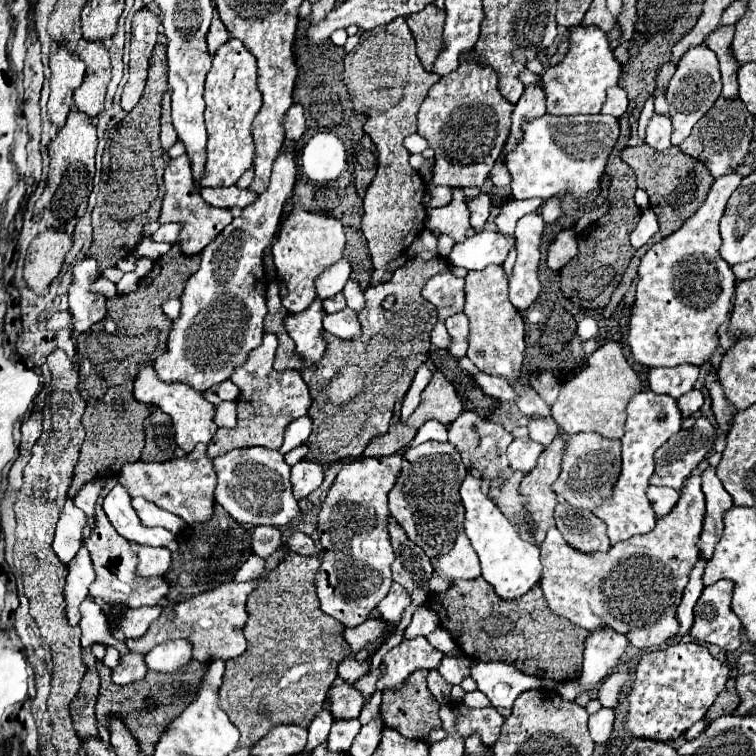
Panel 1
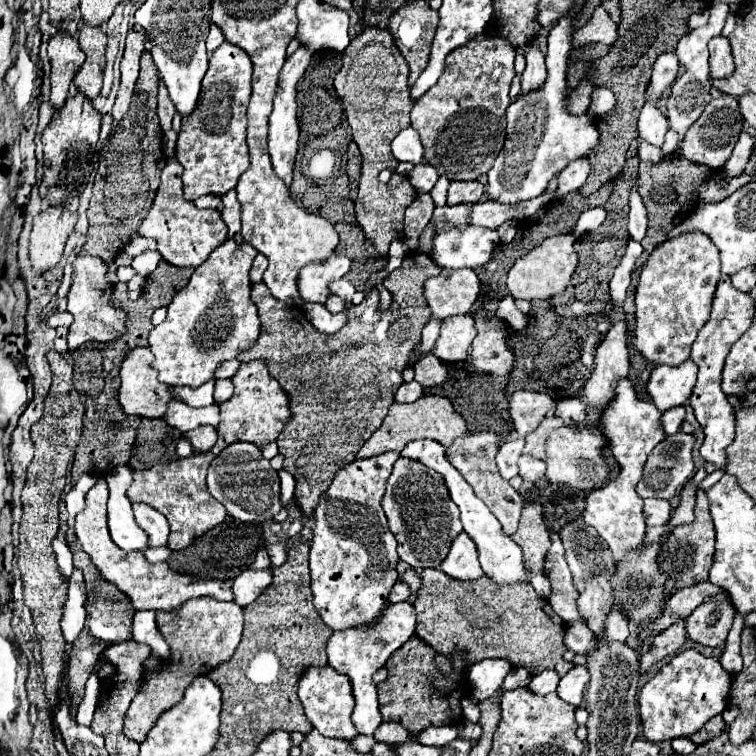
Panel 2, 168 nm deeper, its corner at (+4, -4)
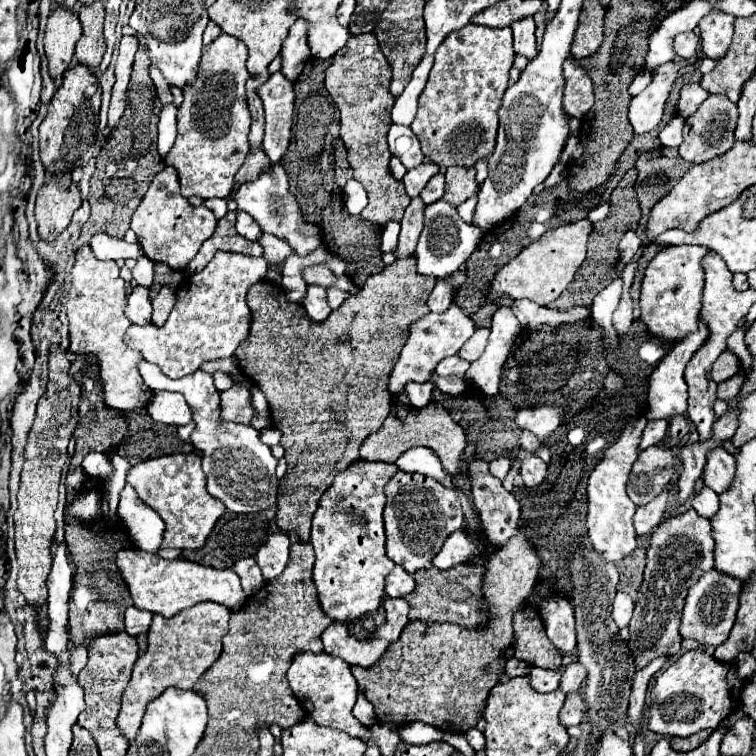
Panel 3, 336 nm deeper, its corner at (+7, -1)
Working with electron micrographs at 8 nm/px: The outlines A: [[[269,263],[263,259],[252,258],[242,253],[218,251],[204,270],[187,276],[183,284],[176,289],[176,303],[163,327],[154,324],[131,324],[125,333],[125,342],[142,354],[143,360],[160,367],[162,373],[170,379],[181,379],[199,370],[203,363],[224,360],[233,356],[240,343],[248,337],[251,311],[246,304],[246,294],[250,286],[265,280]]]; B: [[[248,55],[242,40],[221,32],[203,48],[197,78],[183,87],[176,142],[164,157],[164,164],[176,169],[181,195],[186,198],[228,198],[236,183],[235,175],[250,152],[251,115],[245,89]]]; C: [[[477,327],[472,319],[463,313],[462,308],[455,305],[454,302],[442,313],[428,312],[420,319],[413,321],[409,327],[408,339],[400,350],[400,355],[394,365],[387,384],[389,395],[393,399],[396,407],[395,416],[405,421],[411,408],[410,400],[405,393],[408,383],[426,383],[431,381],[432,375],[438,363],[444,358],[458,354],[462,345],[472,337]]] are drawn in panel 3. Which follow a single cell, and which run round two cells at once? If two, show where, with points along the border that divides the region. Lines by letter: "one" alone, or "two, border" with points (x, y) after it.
A: one
B: one
C: one

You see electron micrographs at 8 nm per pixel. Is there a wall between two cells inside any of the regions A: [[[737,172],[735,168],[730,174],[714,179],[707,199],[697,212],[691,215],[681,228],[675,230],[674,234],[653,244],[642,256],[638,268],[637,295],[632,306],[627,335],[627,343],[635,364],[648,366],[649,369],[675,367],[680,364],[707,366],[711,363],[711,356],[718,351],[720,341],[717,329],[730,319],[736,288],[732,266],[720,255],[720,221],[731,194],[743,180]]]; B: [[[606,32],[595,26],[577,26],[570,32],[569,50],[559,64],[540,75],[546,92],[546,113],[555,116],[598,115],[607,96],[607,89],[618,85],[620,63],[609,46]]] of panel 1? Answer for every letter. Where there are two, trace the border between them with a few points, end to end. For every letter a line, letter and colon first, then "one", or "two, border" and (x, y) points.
A: one
B: one

